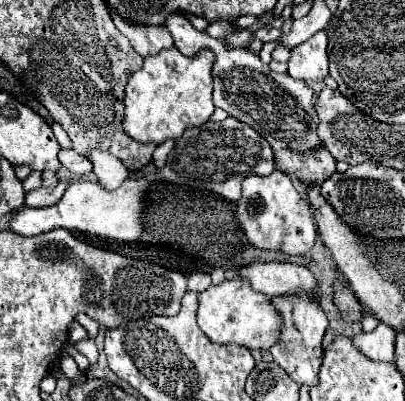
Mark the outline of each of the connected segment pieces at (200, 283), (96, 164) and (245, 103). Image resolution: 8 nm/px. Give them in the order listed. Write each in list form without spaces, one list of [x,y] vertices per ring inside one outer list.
[[[192,273],[188,277],[188,289],[190,291],[206,291],[212,285],[208,273]]]
[[[88,151],[82,157],[86,157],[92,163],[92,171],[98,177],[98,183],[110,191],[120,187],[124,183],[124,179],[128,177],[128,169],[124,167],[124,163],[116,157],[112,157],[110,153]]]
[[[170,15],[166,19],[166,29],[174,37],[176,49],[184,55],[196,55],[200,49],[210,49],[216,55],[212,77],[214,77],[214,105],[224,109],[230,117],[256,129],[270,145],[272,151],[292,149],[292,151],[314,151],[322,147],[318,137],[318,115],[312,103],[314,89],[306,81],[246,81],[250,73],[262,71],[260,59],[250,47],[228,47],[222,39],[214,39],[198,29],[184,15]]]

